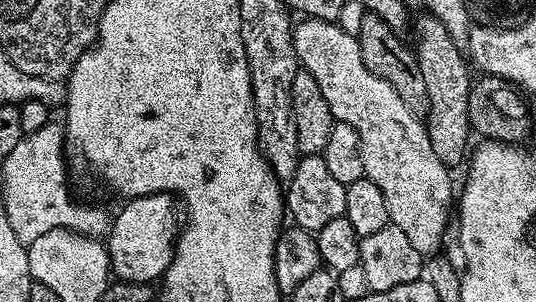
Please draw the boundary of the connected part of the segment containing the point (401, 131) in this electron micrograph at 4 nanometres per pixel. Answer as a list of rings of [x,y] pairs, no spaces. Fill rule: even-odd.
[[[303,18],[293,26],[292,40],[299,66],[318,81],[333,120],[350,125],[358,133],[364,174],[382,189],[391,226],[402,229],[420,255],[435,256],[441,250],[448,214],[454,211],[454,191],[452,195],[449,167],[438,161],[430,146],[427,126],[406,109],[387,81],[366,67],[359,40],[344,32],[337,22]]]

